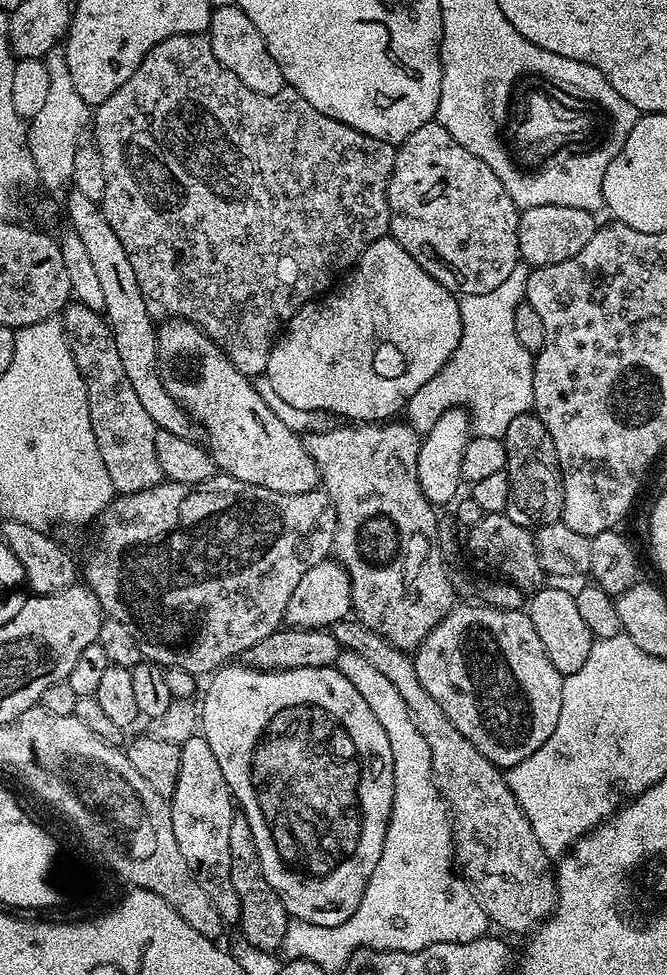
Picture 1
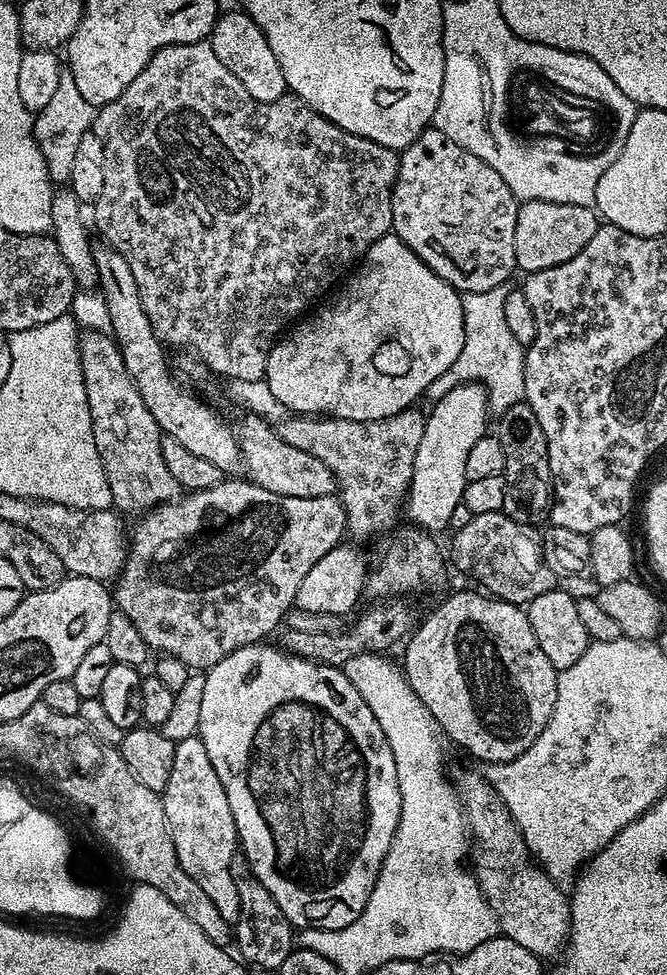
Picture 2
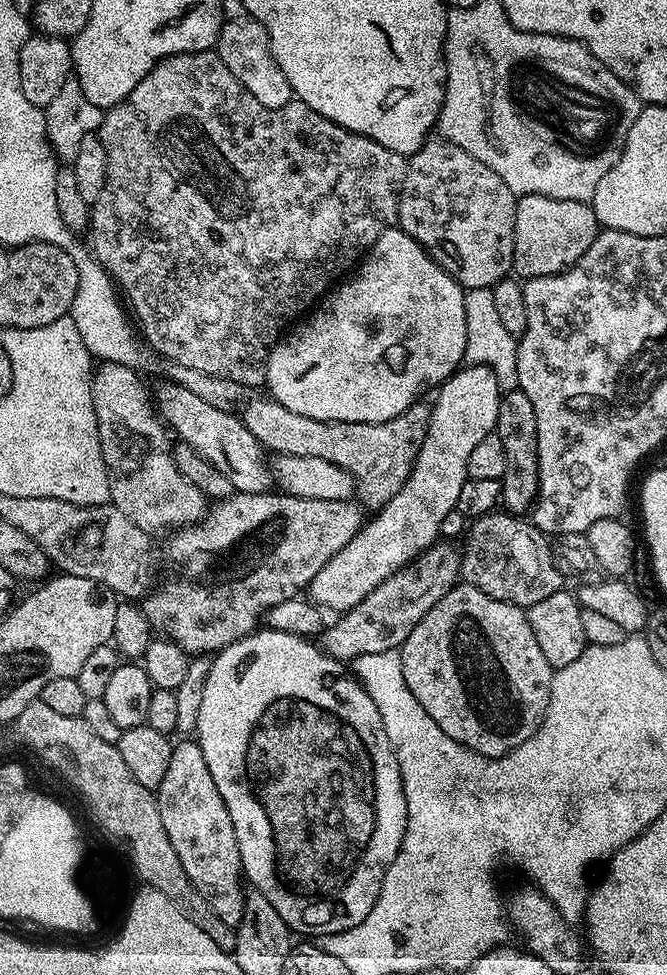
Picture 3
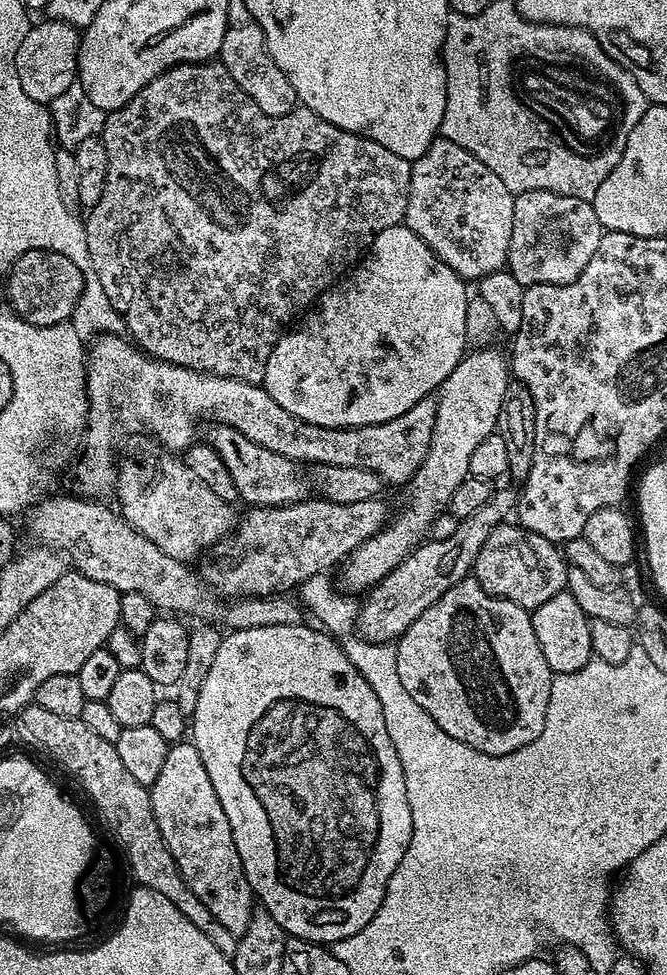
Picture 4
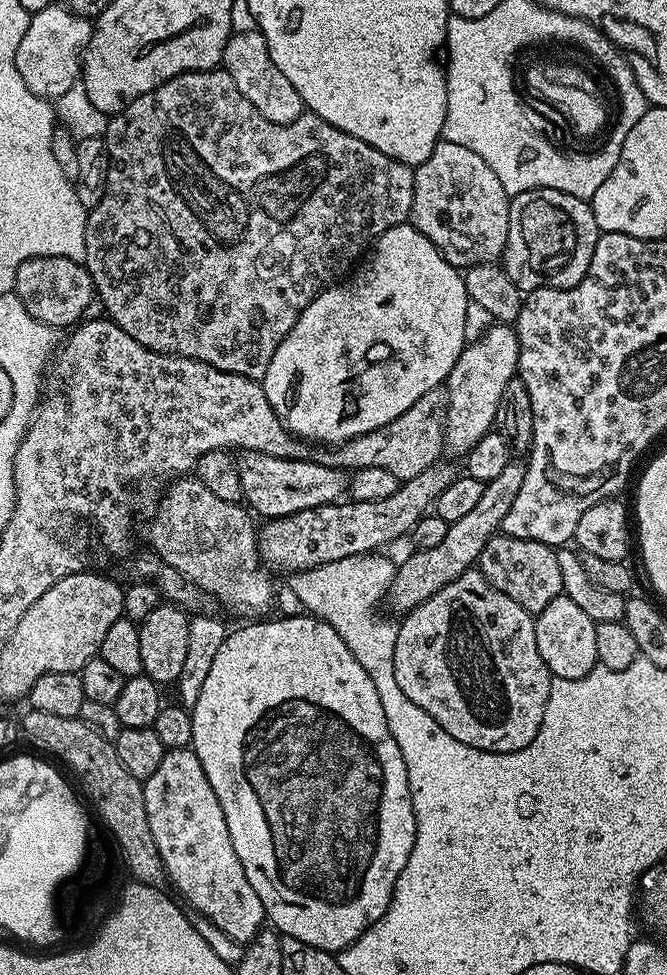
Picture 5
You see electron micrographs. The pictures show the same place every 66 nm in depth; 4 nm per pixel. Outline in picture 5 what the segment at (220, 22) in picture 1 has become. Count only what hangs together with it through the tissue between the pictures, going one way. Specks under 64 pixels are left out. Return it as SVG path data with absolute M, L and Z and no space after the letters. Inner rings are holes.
M258 30L250 33L233 32L226 42L222 67L230 74L230 78L234 78L234 86L242 90L250 106L254 106L254 110L258 110L262 118L275 124L289 124L306 111L298 90L294 90L286 74L282 74L278 66L274 66L274 58L270 58L266 38Z

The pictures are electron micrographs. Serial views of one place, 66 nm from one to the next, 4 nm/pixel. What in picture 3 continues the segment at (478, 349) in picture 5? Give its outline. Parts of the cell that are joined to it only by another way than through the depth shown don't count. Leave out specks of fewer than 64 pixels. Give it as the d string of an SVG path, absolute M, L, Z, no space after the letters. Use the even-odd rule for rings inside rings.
M468 364L439 385L436 394L436 401L430 404L432 413L422 450L418 450L418 458L402 490L338 550L308 584L307 599L321 609L335 614L349 612L366 594L382 586L386 578L441 539L442 521L456 508L458 493L469 480L466 462L470 453L482 438L496 431L502 389L496 375L485 364Z

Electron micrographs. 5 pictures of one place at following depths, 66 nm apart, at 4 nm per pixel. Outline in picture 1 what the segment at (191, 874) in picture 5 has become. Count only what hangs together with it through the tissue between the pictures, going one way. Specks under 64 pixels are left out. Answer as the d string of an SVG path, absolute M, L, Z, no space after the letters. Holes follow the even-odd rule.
M202 734L192 735L180 745L178 782L174 786L170 803L174 838L178 838L178 850L182 850L182 858L186 858L186 866L190 866L190 874L194 874L194 882L198 882L202 890L206 890L210 902L214 902L214 910L218 910L225 925L239 925L238 894L230 882L230 822L234 815L234 801L226 777L222 774L222 766L218 766L218 758L214 758L214 750L210 750L210 742L206 742Z

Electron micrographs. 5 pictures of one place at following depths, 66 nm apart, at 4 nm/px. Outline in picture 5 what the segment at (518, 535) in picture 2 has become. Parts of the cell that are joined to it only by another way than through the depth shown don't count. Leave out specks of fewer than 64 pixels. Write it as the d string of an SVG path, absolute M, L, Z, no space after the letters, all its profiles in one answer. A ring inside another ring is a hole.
M497 534L486 542L478 567L494 590L502 590L502 594L506 594L506 598L514 598L522 610L535 614L546 610L546 606L550 606L550 602L563 593L562 574L558 571L556 554L557 549L551 544Z

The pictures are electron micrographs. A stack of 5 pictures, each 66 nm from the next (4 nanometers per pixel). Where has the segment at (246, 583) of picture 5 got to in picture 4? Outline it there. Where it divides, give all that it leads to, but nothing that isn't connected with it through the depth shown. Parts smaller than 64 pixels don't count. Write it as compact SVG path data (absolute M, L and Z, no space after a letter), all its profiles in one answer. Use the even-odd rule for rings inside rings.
M155 442L148 443L140 444L119 457L114 485L115 503L119 505L118 511L125 522L150 538L162 554L192 562L196 555L199 557L231 533L238 523L238 512L232 509L229 501L218 498L214 490L209 490L184 465L183 459Z

